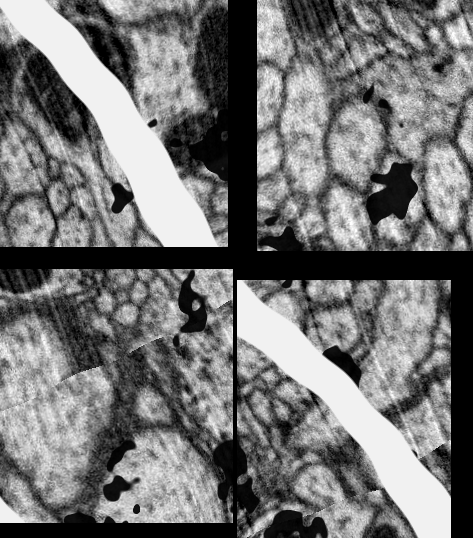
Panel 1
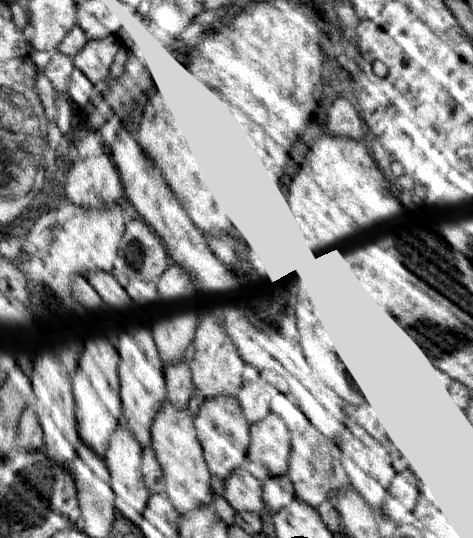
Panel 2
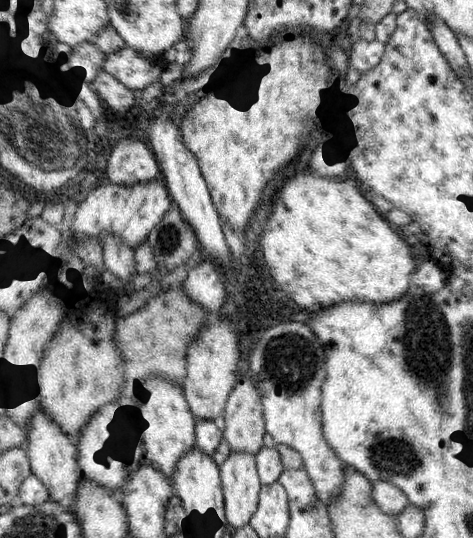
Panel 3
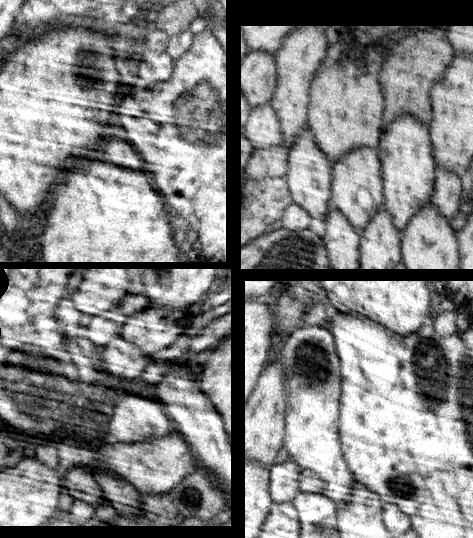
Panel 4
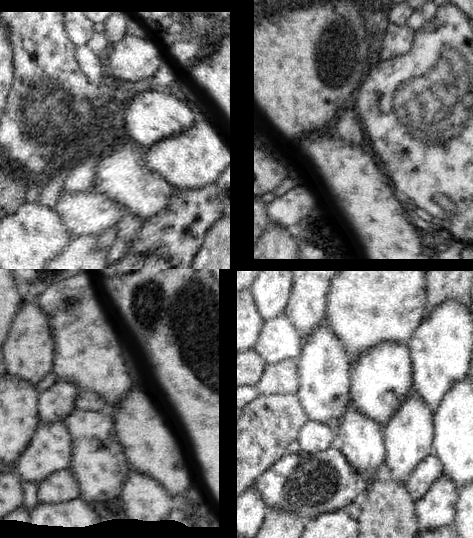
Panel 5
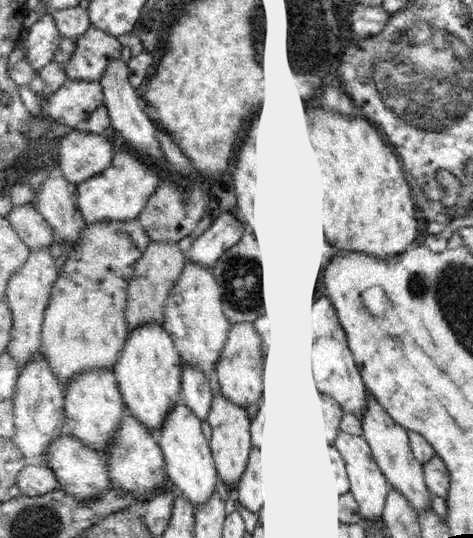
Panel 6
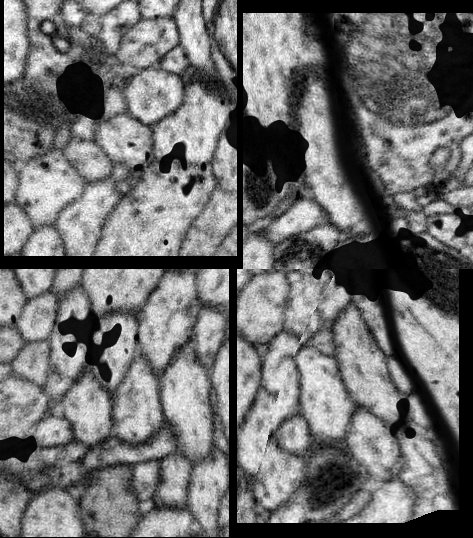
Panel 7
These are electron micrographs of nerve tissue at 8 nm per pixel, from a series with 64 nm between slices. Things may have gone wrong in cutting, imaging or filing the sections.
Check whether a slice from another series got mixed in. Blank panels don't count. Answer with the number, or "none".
none

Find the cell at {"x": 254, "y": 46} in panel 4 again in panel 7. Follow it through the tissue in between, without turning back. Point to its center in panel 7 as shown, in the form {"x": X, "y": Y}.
{"x": 48, "y": 184}

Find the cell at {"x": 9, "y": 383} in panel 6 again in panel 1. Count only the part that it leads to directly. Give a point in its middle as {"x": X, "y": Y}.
{"x": 268, "y": 156}

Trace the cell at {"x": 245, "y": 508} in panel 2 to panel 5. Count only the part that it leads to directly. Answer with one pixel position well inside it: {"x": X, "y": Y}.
{"x": 7, "y": 496}

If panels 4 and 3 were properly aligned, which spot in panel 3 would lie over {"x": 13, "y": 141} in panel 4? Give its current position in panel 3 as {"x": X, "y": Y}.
{"x": 230, "y": 141}

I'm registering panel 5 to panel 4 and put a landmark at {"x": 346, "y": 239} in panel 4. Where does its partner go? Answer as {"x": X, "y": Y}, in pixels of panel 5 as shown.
{"x": 368, "y": 450}

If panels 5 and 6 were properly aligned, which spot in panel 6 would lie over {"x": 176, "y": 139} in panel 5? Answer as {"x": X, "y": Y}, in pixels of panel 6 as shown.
{"x": 95, "y": 185}

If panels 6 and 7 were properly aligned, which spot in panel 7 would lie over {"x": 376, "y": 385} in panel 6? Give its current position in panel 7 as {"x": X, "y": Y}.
{"x": 363, "y": 311}

